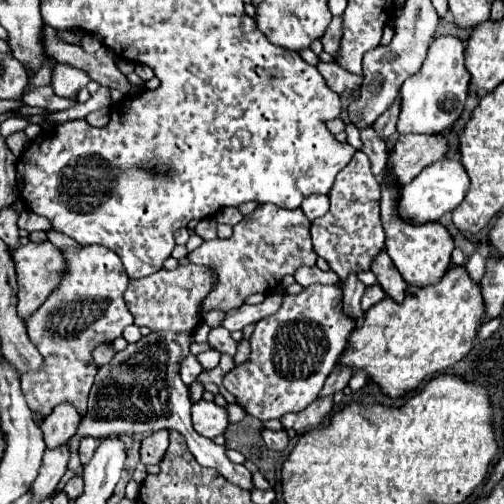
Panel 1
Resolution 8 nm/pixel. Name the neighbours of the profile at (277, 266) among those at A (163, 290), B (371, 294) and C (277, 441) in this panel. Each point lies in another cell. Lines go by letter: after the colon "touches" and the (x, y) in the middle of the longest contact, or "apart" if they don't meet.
A: touches (212, 285)
B: apart
C: apart

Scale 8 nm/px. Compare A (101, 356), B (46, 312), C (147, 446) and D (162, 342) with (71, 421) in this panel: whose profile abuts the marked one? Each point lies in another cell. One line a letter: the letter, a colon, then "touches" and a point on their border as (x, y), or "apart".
A: apart
B: touches (68, 402)
C: apart
D: touches (76, 429)

